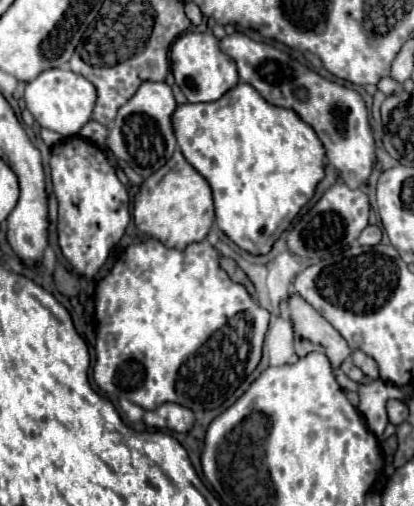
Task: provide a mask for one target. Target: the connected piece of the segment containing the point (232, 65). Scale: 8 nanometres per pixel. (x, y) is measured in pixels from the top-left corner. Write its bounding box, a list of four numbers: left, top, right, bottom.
[170,30,238,102]

